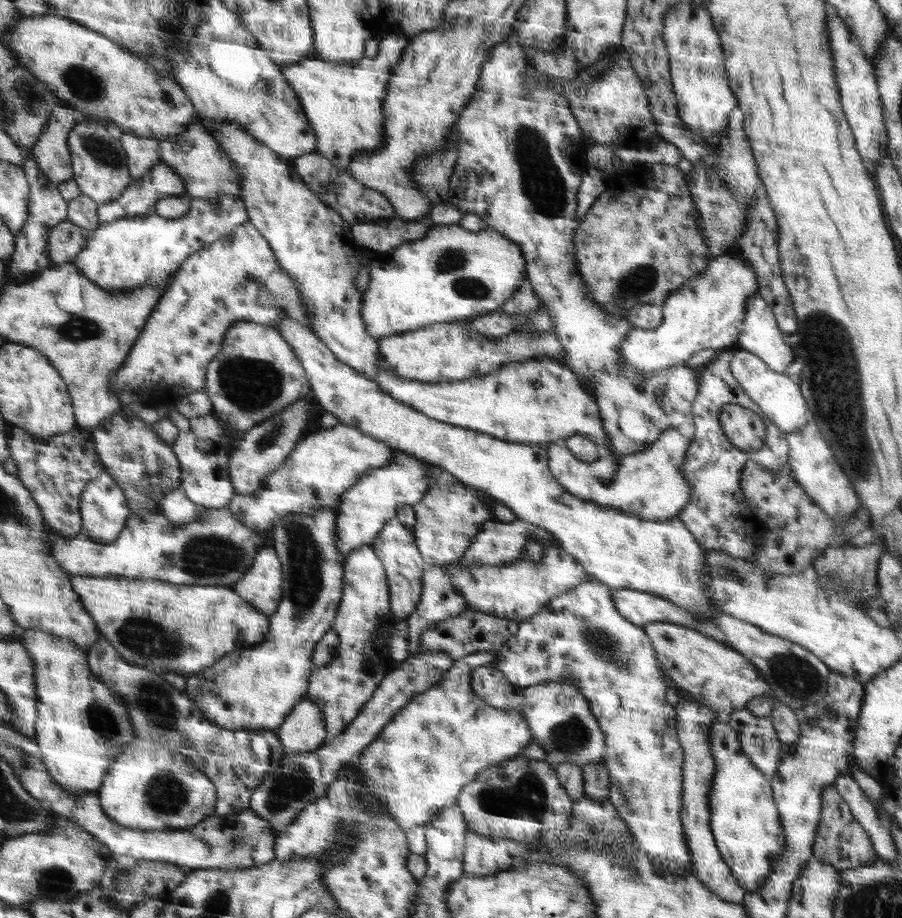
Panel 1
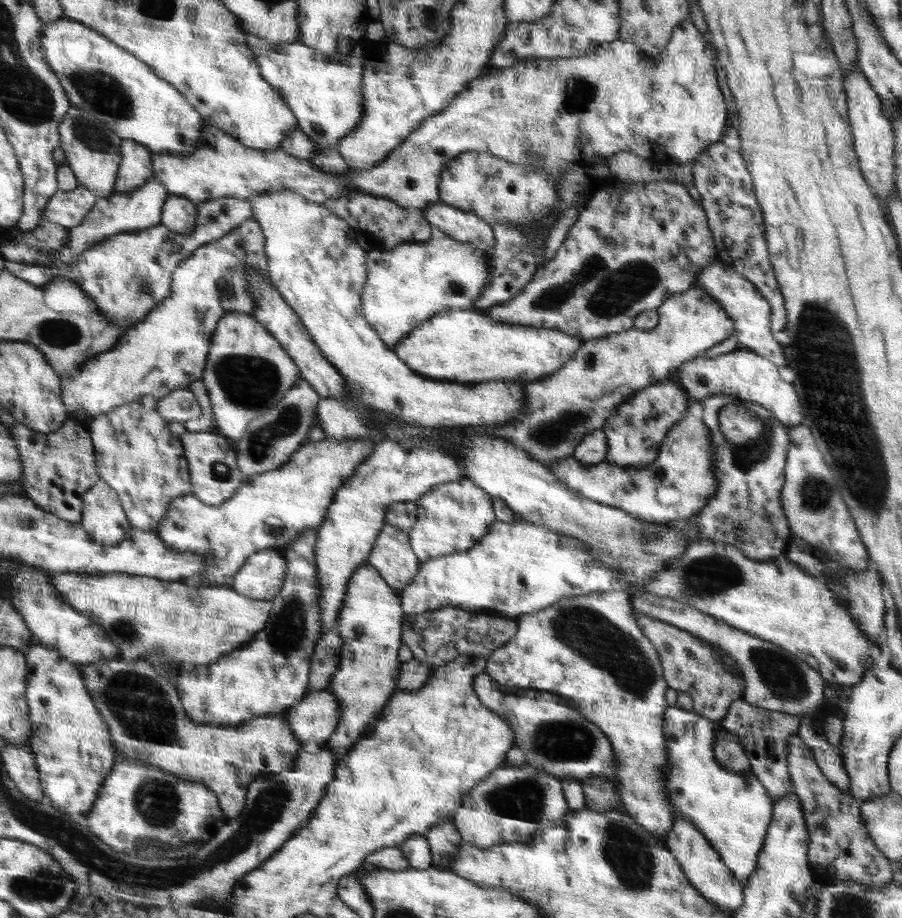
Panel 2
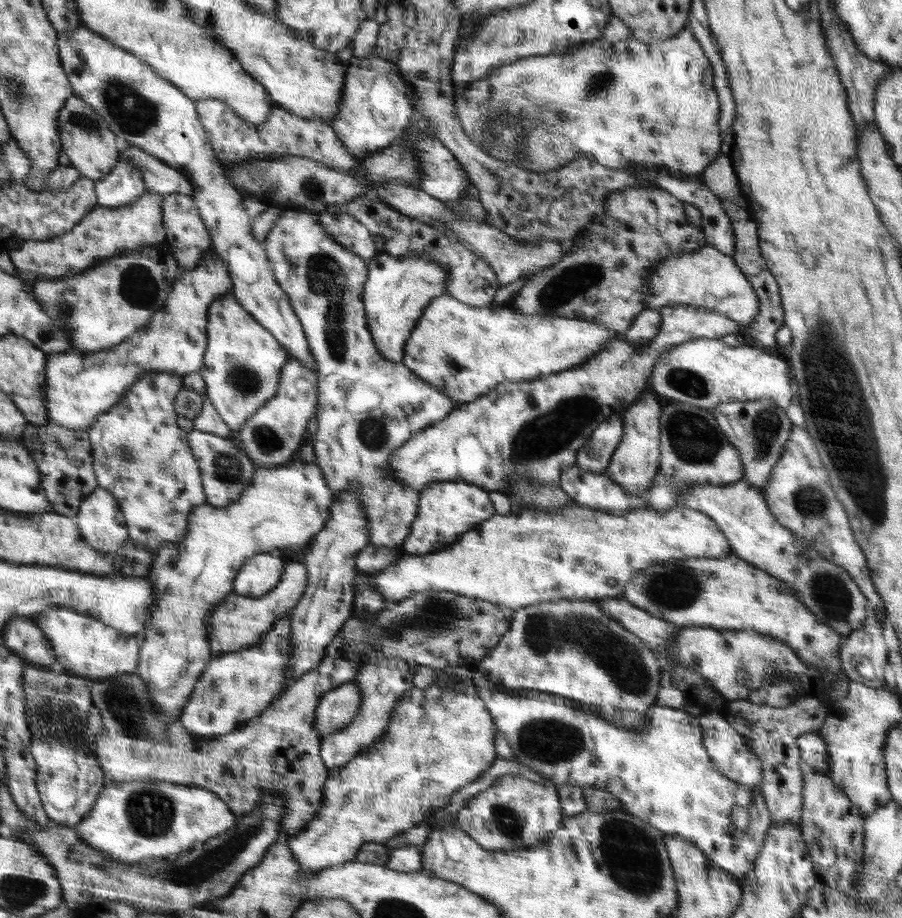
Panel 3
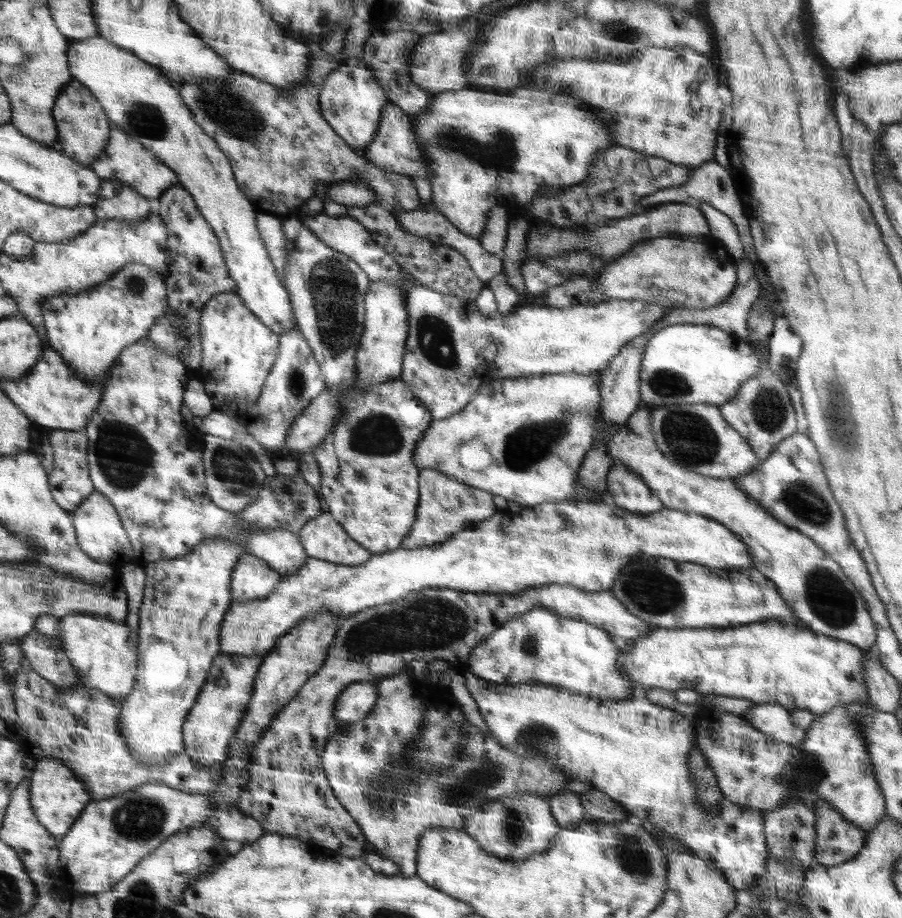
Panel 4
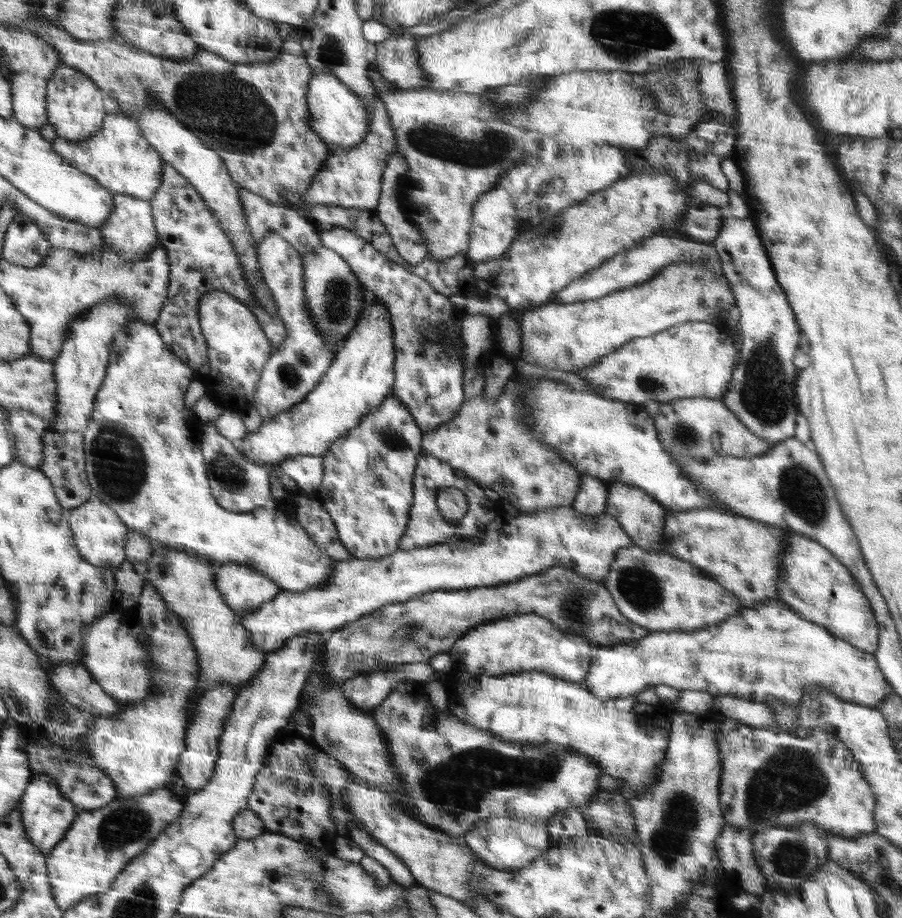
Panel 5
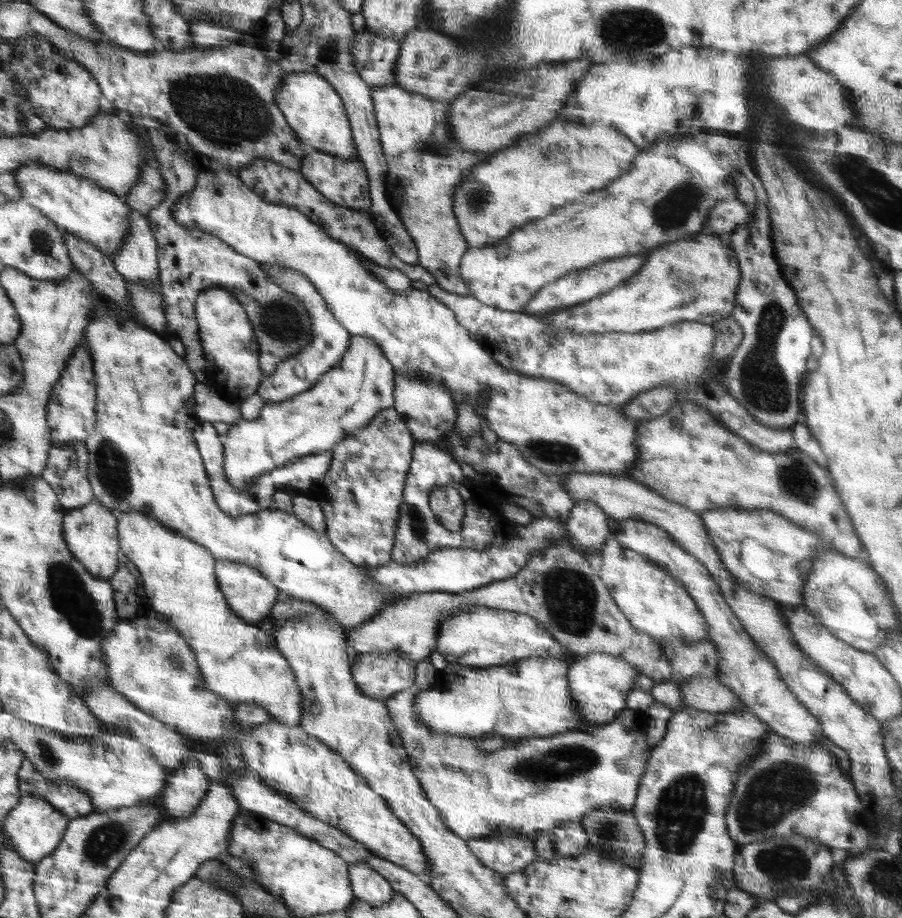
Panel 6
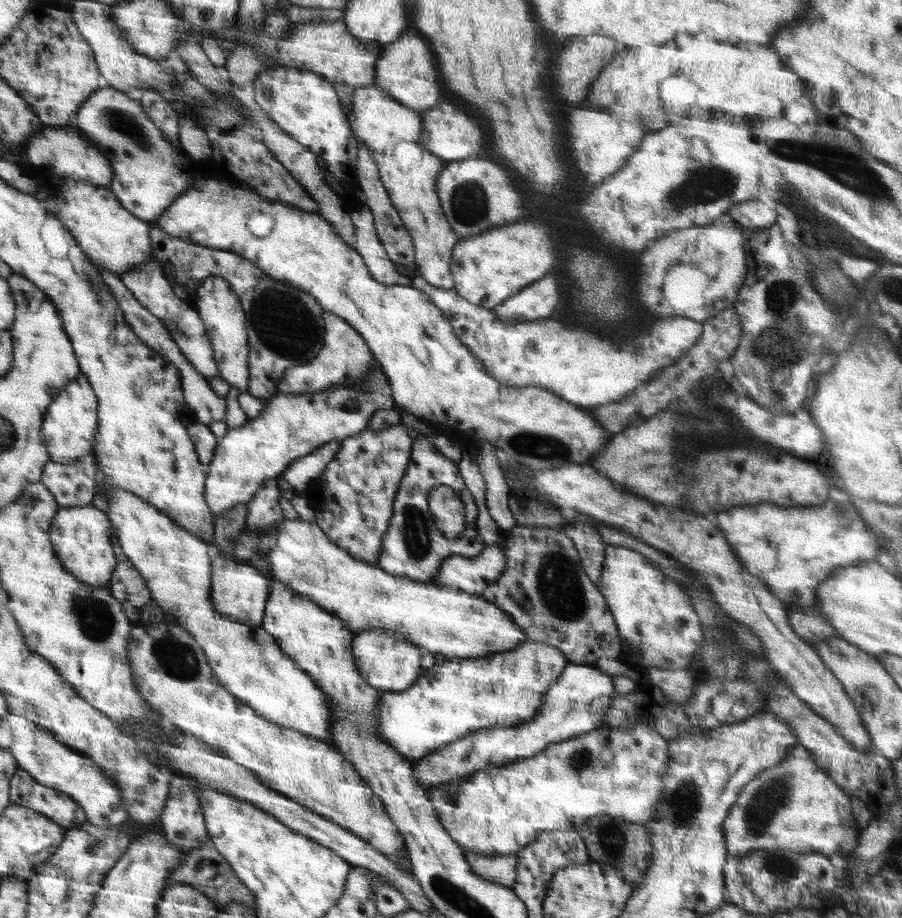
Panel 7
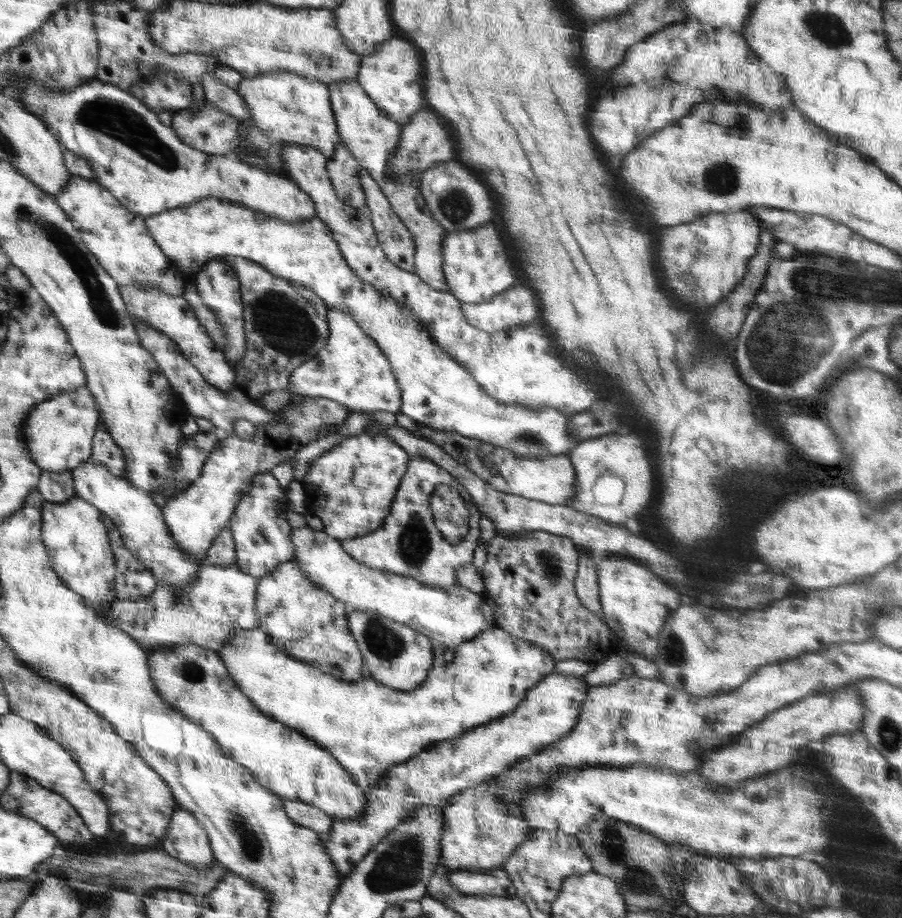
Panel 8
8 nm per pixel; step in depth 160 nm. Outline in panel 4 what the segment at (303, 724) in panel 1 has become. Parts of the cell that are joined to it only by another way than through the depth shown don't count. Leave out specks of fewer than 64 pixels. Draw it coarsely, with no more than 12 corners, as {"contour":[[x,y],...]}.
{"contour":[[375,681],[350,684],[337,699],[337,722],[354,724],[374,709]]}

